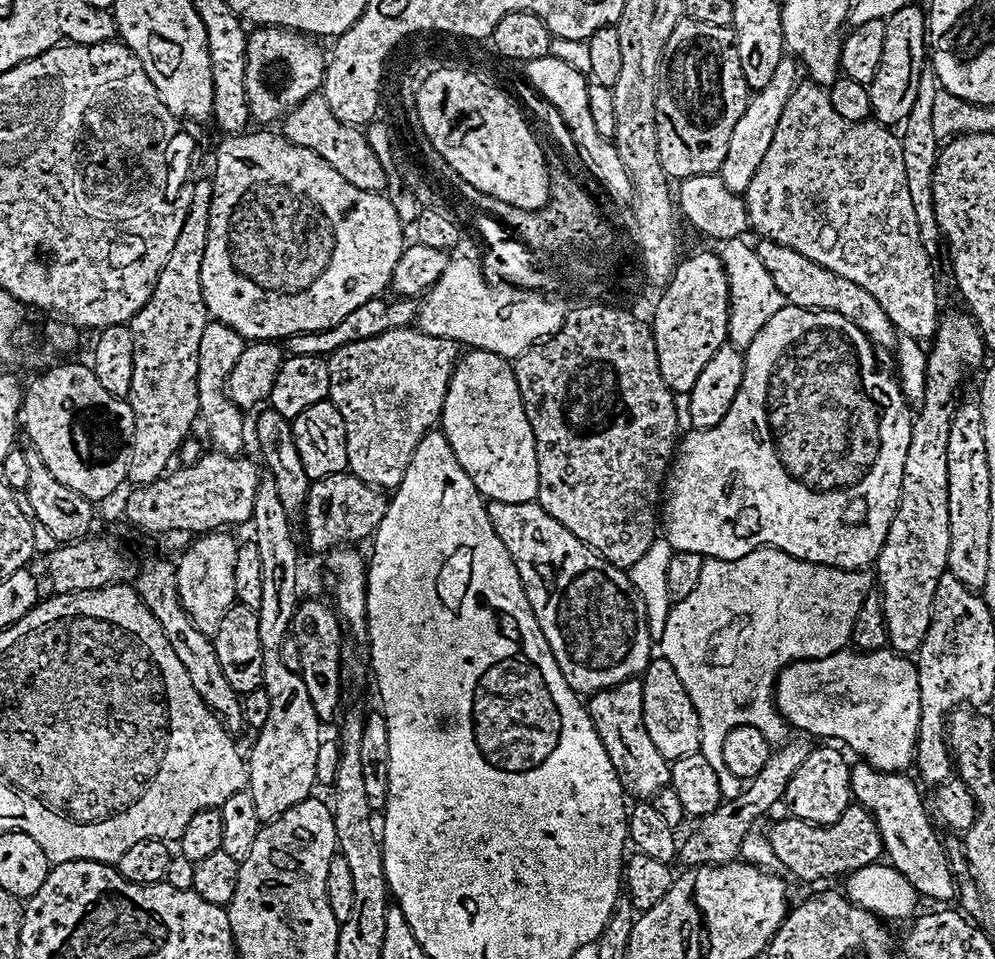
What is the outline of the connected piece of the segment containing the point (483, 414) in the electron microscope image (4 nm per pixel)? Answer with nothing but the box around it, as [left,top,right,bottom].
[438,350,538,504]

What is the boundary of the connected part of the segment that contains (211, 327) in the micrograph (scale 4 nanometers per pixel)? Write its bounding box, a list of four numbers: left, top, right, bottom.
[198,322,246,453]

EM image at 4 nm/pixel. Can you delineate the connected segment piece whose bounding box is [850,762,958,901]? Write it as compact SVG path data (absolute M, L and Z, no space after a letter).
M863 762L853 763L850 775L851 799L868 809L874 818L884 843L883 855L887 863L899 870L906 882L910 882L910 886L914 886L921 897L955 901L958 896L958 880L952 871L952 861L948 858L946 844L940 841L940 836L936 833L937 825L925 801L924 804L920 801L920 792L916 789L917 781L912 781L908 774L883 772Z

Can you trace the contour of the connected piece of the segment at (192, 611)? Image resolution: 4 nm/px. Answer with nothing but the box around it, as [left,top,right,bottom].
[175,530,238,633]

